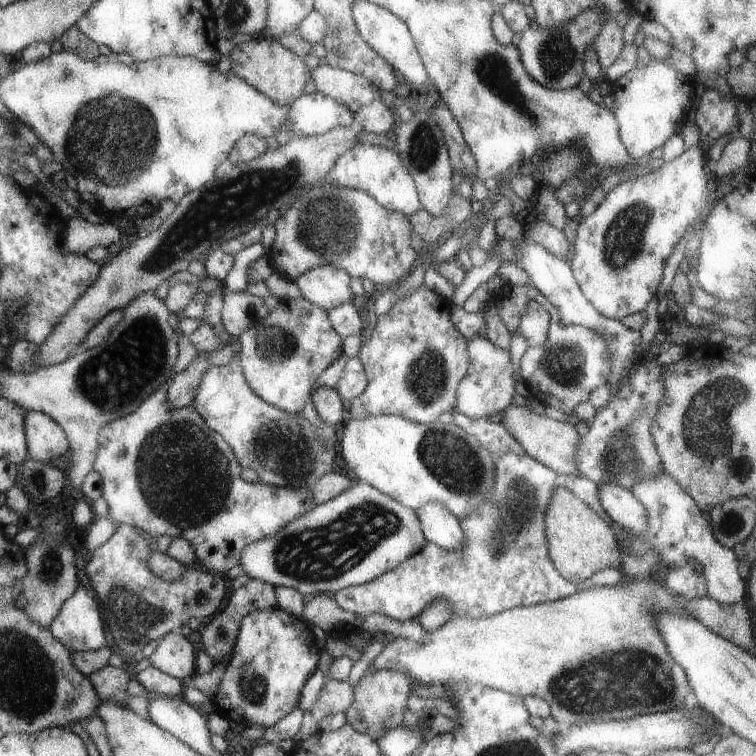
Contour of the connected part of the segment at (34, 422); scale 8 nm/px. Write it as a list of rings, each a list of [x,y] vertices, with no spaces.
[[[27,412],[23,416],[23,436],[25,438],[26,457],[49,462],[61,456],[68,443],[61,428],[39,412]]]

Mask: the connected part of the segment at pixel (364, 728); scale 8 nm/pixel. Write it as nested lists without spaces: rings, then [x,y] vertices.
[[[370,663],[360,674],[358,683],[352,688],[353,700],[345,712],[345,724],[353,726],[353,730],[359,730],[377,742],[385,730],[391,730],[391,728],[402,724],[407,694],[413,685],[409,676],[403,672],[377,669]]]

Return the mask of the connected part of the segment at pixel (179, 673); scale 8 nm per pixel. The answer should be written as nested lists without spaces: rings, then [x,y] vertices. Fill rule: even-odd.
[[[179,631],[165,634],[148,659],[151,667],[184,682],[194,675],[196,659],[193,656],[193,646]]]

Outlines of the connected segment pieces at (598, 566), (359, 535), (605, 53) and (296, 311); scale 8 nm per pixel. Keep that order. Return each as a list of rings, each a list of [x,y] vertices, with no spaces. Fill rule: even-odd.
[[[560,483],[553,486],[551,498],[543,510],[543,534],[547,556],[565,581],[580,586],[581,582],[602,569],[619,568],[621,550],[609,525]]]
[[[365,483],[353,484],[355,486],[343,490],[339,496],[333,496],[326,502],[316,504],[309,512],[295,518],[293,522],[287,522],[275,534],[245,544],[237,560],[243,572],[249,576],[249,579],[271,584],[274,588],[283,586],[297,590],[307,599],[313,595],[335,594],[343,588],[369,582],[392,570],[405,558],[417,554],[425,546],[421,524],[413,510],[401,506]]]
[[[607,16],[592,46],[602,73],[605,72],[605,68],[609,68],[615,62],[623,46],[622,29],[617,26],[613,16]]]
[[[302,298],[278,300],[276,307],[269,310],[265,318],[257,320],[257,324],[243,330],[235,340],[241,345],[236,357],[239,368],[251,391],[269,406],[289,413],[300,413],[305,402],[309,400],[313,382],[342,355],[342,339],[331,330],[325,310],[311,306]]]

